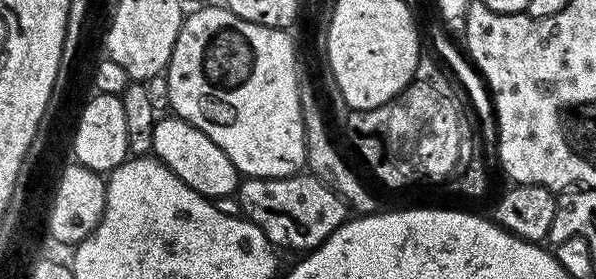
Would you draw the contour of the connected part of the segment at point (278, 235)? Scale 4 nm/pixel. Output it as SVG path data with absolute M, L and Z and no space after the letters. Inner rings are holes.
M310 173L276 179L244 178L237 198L243 210L242 218L257 225L279 249L292 247L295 251L310 253L326 243L349 218L349 208L343 198Z

